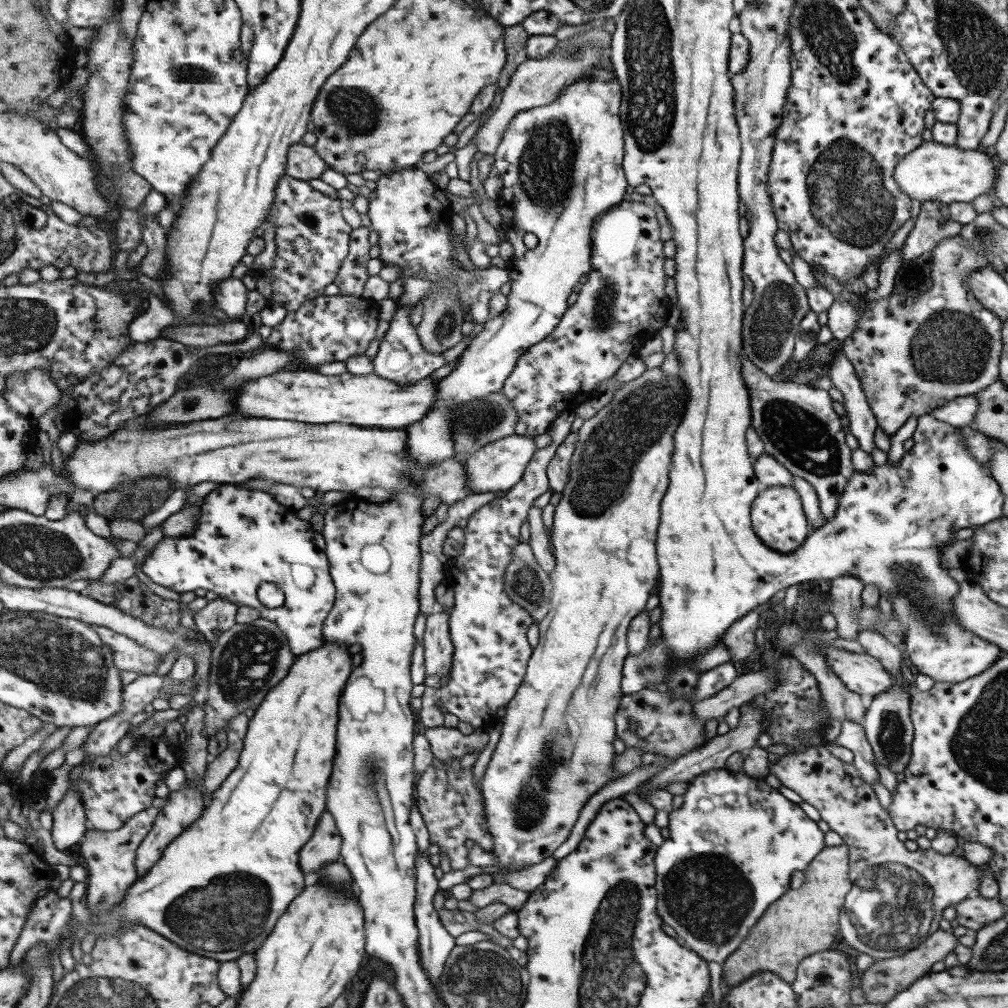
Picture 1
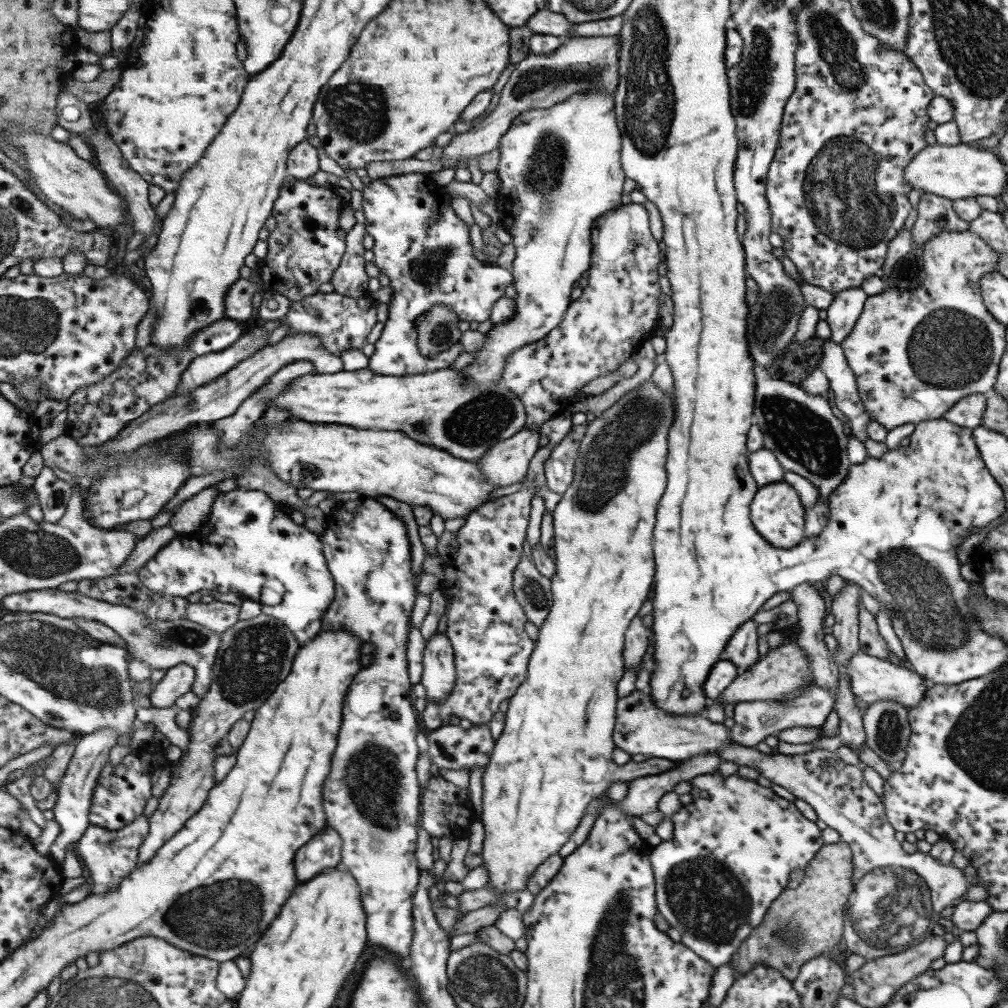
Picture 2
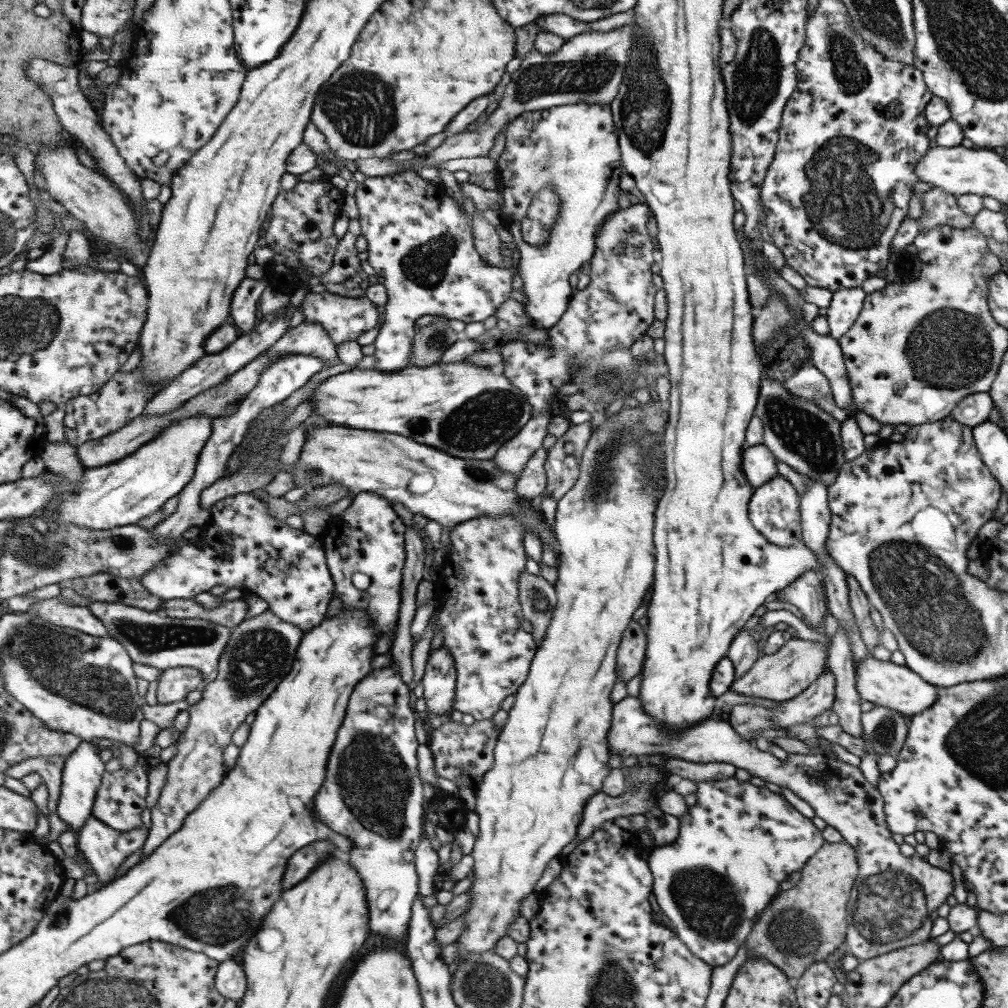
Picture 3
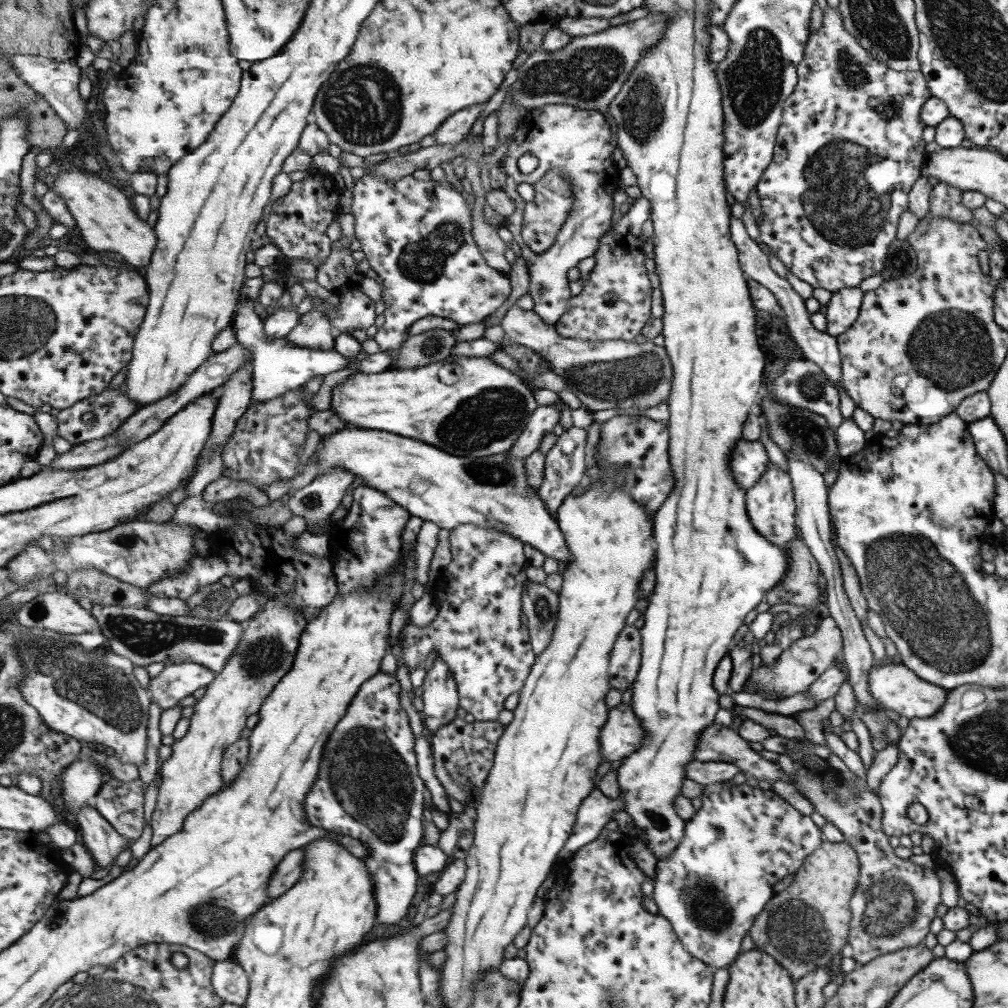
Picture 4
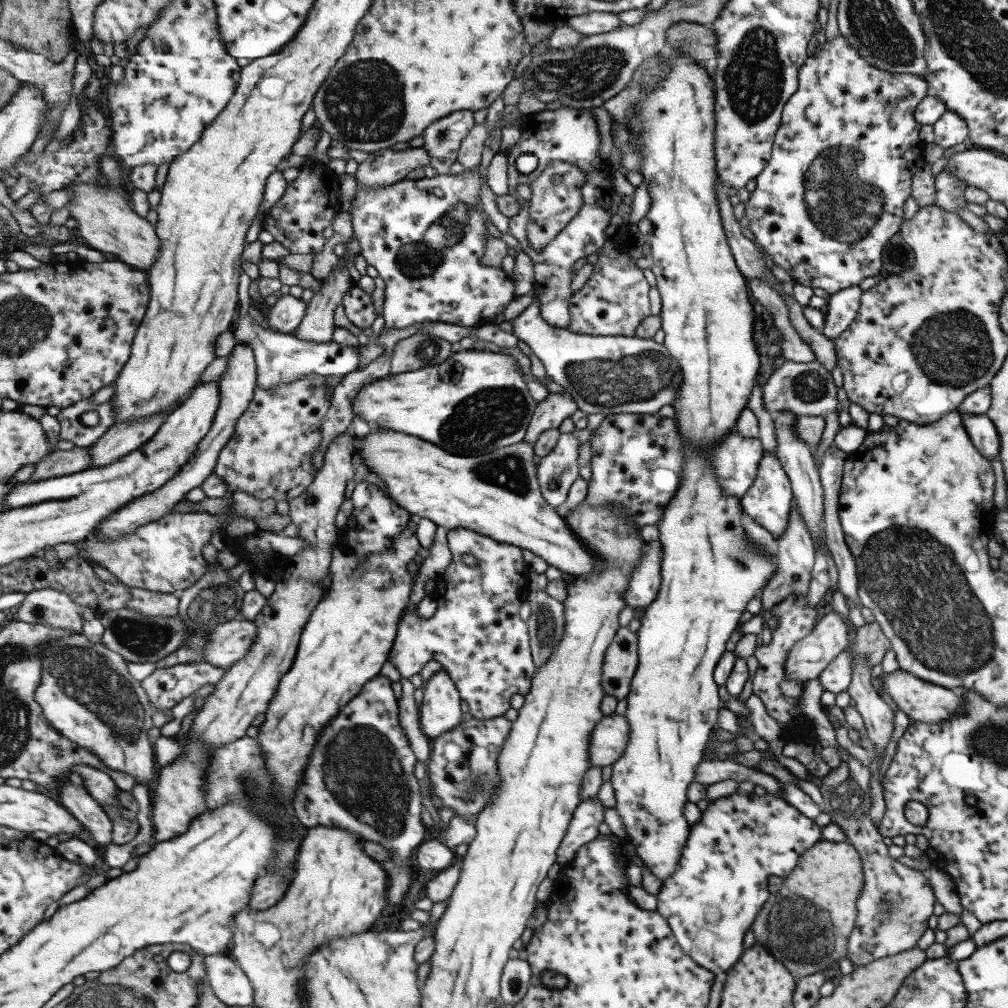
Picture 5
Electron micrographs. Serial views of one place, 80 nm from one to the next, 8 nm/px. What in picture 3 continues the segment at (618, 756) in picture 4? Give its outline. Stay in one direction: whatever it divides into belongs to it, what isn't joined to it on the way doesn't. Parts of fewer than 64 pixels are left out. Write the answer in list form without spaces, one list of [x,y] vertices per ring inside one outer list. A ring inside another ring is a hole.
[[[626,696],[612,706],[607,747],[609,755],[622,758],[663,754],[668,759],[685,762],[706,764],[708,761],[718,761],[731,764],[747,770],[751,777],[787,788],[807,802],[814,815],[833,827],[855,852],[858,871],[849,901],[844,942],[849,947],[849,954],[859,962],[925,942],[930,937],[929,930],[937,916],[937,907],[945,904],[952,892],[951,873],[933,867],[927,860],[915,855],[905,858],[899,853],[884,821],[881,796],[863,778],[857,766],[847,765],[824,752],[812,756],[787,754],[785,762],[780,762],[769,752],[761,752],[752,743],[739,738],[727,721],[715,721],[711,717],[687,729],[669,731],[661,727],[655,718],[643,713],[639,696]]]

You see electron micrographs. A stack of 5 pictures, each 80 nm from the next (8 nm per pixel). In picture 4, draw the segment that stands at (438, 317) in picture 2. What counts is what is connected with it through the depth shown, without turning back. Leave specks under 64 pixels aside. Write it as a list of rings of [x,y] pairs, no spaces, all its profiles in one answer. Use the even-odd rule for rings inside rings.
[[[434,329],[411,335],[406,340],[396,363],[389,366],[391,370],[408,370],[444,361],[452,356],[451,350],[457,345],[453,331]]]

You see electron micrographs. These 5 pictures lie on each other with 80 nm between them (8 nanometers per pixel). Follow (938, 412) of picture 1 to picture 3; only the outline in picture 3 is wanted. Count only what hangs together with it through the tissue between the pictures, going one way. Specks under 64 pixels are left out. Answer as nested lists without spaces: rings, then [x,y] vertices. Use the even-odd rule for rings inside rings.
[[[986,392],[971,393],[965,395],[951,409],[949,416],[965,426],[972,427],[985,422],[993,407],[994,404]]]

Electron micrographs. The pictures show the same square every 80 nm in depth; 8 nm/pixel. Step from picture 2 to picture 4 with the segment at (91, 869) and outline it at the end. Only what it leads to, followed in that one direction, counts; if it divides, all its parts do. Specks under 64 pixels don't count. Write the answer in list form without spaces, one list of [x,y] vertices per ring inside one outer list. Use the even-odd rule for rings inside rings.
[[[94,804],[83,807],[78,812],[76,822],[83,837],[82,845],[102,868],[111,866],[117,855],[127,848],[130,849],[135,841],[119,834]]]

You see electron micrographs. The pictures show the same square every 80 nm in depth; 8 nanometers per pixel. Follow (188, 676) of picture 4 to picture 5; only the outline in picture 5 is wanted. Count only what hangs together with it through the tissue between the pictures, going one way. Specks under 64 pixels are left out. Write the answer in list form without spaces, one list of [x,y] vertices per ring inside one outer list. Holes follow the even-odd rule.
[[[203,662],[157,669],[140,683],[159,714],[179,704],[205,684],[218,684],[228,669]]]

